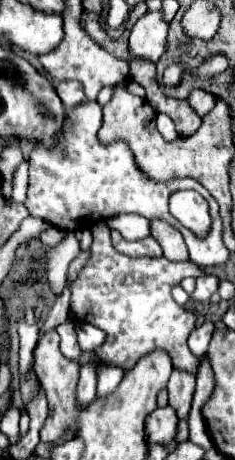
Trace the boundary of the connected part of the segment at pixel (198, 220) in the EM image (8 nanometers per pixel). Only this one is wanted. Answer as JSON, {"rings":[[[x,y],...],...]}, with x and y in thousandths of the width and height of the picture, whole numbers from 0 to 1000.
{"rings":[[[757,413],[723,426],[723,465],[843,517],[877,517],[902,491],[885,439],[834,413]]]}

